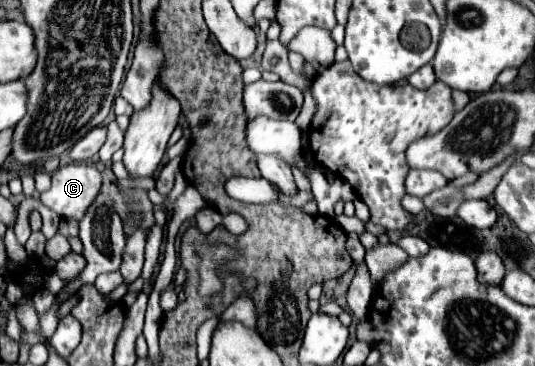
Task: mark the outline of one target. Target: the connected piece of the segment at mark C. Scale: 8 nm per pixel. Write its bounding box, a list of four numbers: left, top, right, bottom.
[40,165,102,221]

